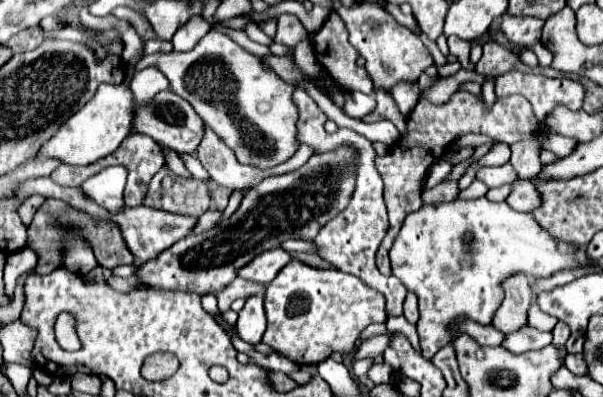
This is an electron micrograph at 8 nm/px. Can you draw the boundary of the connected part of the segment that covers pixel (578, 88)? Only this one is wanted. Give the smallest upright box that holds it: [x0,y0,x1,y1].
[495,71,585,123]

